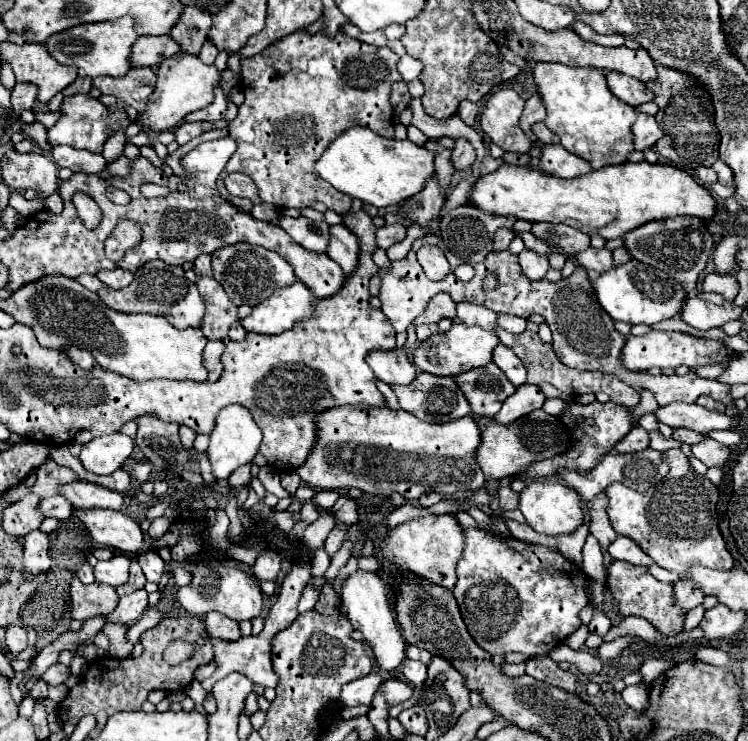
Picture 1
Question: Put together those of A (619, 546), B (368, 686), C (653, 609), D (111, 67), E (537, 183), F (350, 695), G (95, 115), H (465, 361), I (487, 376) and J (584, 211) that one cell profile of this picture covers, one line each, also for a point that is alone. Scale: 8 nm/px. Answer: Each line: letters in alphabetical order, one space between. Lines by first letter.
A
B F
C
D
E J
G
H
I

